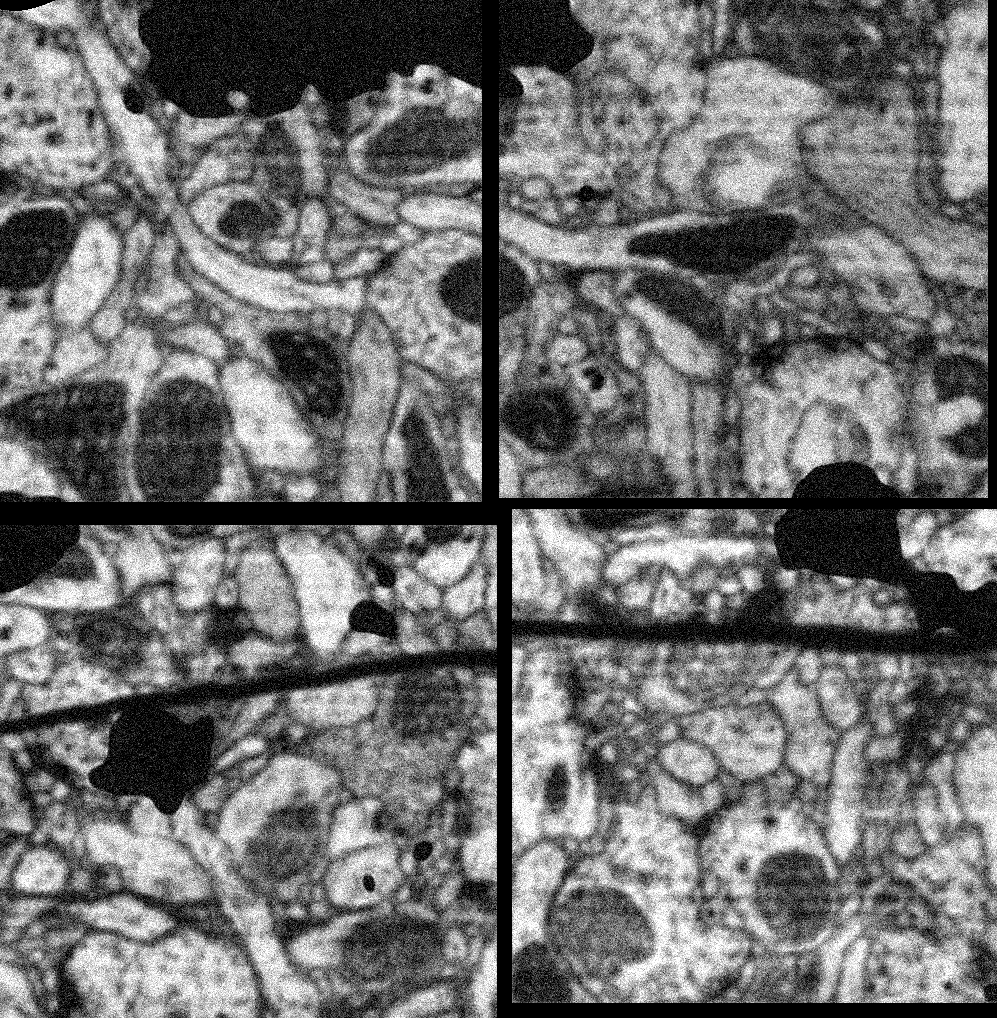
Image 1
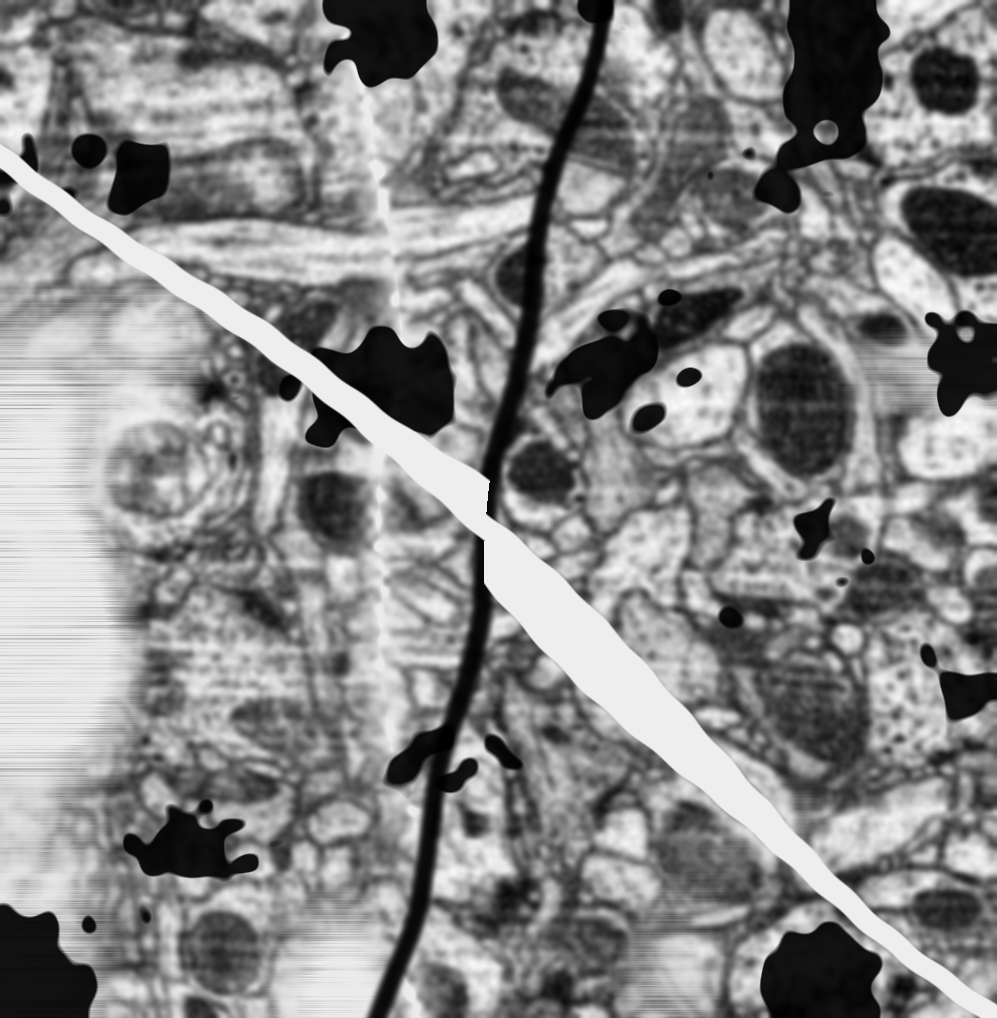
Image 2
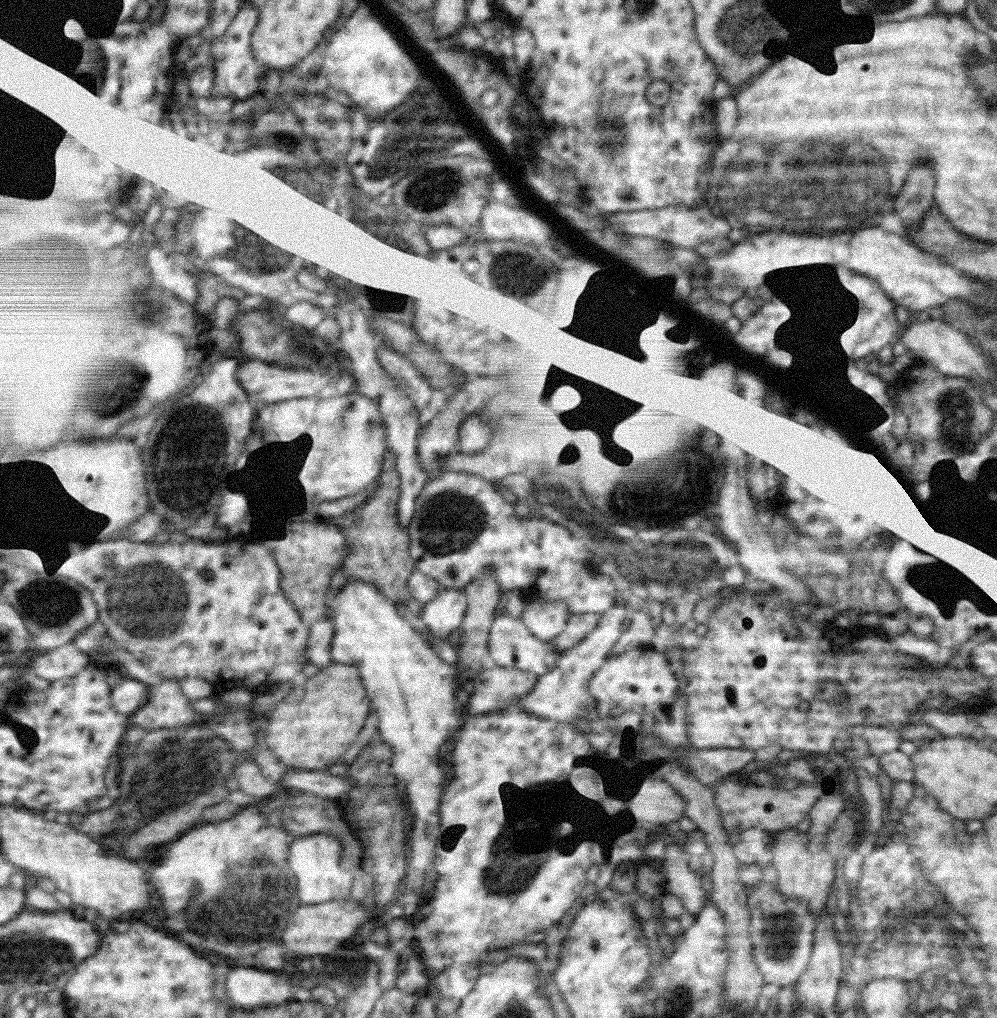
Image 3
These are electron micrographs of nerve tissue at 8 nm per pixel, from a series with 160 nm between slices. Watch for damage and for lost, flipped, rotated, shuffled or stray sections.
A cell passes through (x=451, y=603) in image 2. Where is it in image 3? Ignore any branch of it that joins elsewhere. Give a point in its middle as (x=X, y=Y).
(x=545, y=620)

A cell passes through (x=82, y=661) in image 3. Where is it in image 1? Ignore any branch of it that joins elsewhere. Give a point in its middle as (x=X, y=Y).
(x=36, y=665)

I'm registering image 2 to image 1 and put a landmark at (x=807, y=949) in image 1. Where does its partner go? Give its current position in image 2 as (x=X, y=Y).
(x=206, y=999)

